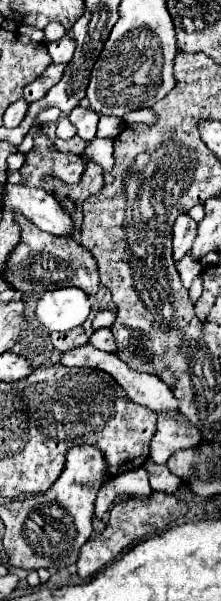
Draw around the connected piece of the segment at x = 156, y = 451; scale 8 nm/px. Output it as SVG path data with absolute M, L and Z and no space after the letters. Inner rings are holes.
M180 413L176 417L160 415L158 431L150 443L150 459L164 465L178 449L192 449L202 441L200 431Z

